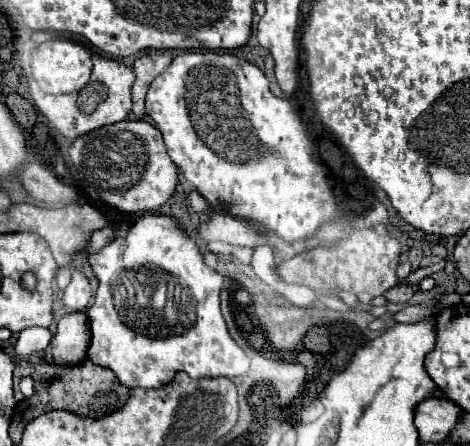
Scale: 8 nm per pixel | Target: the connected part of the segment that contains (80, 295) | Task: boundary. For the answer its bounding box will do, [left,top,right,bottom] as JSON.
[62,271,92,311]

